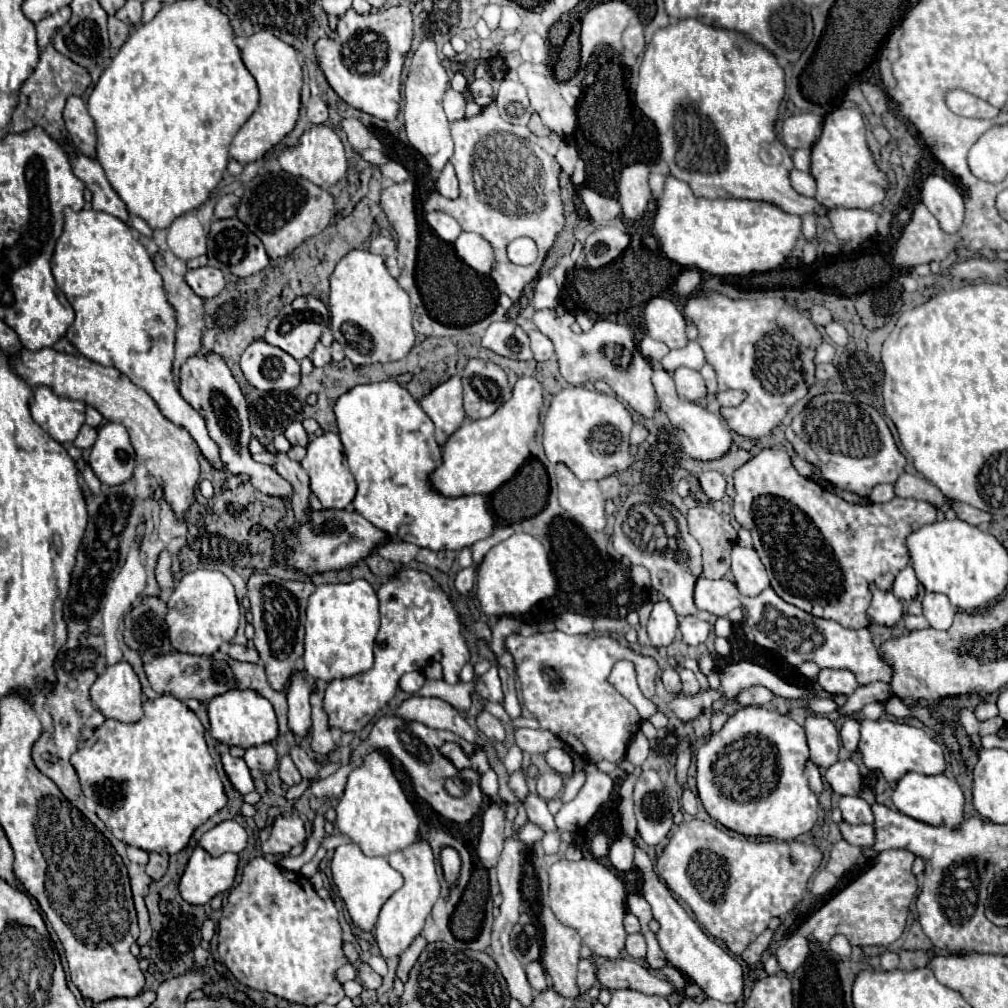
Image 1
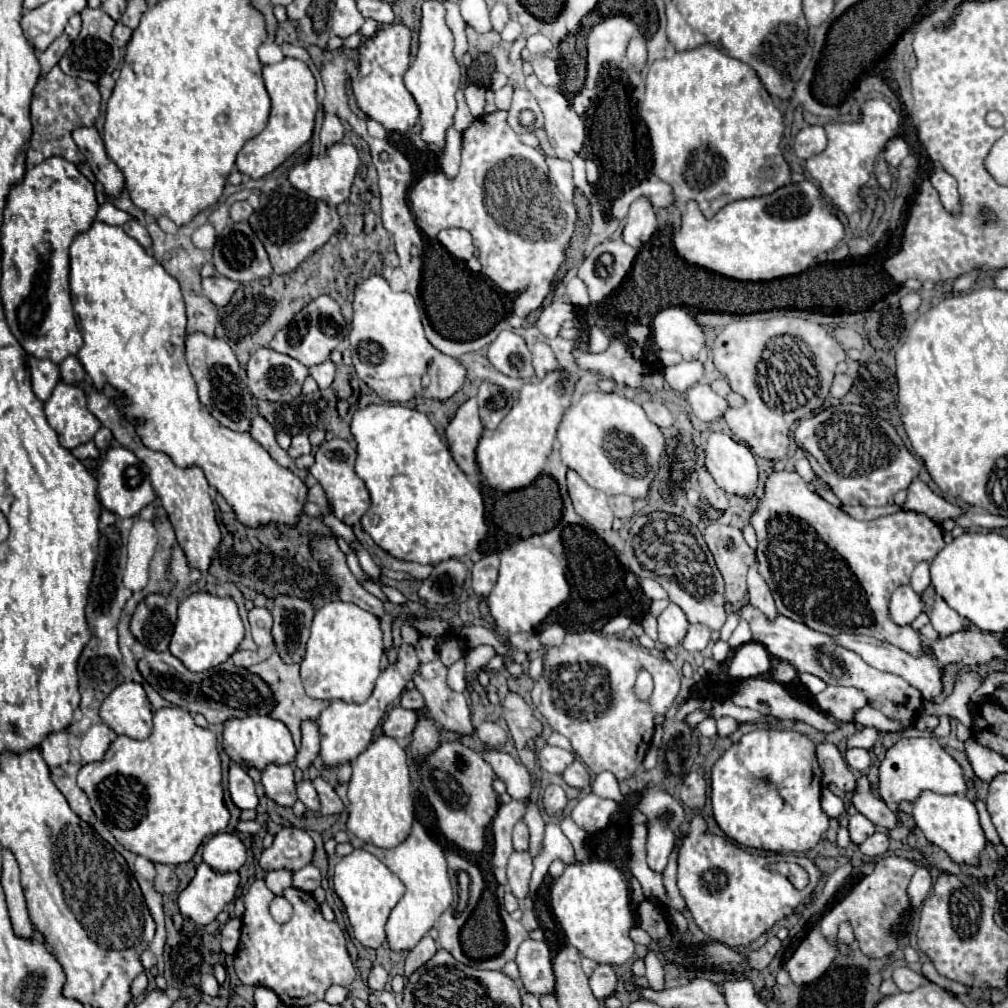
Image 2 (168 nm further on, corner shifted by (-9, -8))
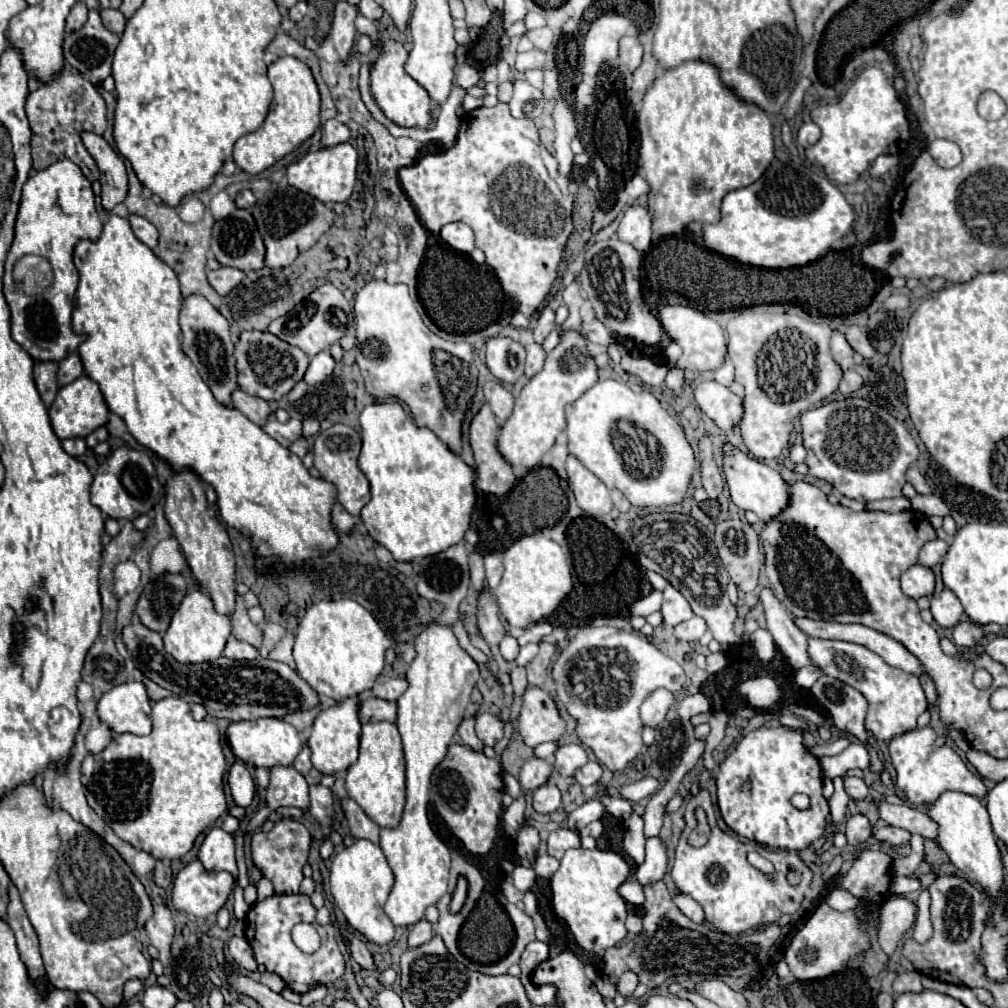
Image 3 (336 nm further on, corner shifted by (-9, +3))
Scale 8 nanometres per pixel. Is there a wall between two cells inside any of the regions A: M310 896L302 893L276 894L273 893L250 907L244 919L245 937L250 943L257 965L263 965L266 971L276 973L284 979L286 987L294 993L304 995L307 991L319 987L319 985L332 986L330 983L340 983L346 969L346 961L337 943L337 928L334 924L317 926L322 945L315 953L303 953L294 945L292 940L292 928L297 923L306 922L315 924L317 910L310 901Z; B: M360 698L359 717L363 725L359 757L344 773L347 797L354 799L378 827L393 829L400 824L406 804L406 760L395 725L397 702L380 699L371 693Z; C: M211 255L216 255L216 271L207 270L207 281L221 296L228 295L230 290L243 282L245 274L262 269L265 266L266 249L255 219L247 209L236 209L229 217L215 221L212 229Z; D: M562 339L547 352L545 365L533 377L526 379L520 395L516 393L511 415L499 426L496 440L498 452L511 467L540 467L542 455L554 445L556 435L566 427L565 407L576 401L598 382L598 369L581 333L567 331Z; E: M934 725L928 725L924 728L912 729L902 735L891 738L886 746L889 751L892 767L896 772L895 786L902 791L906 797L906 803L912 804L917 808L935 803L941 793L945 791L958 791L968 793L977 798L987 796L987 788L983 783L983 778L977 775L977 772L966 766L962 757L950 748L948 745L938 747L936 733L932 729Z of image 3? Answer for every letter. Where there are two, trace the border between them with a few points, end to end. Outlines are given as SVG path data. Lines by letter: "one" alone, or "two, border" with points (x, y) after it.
A: one
B: two, border (363, 723), (381, 720), (394, 723)
C: two, border (218, 266), (233, 266), (245, 273)
D: one
E: one

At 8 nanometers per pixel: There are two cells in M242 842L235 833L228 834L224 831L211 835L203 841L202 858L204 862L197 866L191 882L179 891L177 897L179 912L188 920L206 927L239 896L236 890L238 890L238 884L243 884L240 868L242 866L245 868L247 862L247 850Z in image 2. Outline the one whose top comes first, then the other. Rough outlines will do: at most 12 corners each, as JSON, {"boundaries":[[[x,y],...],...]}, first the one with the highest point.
{"boundaries":[[[221,831],[203,841],[202,858],[217,873],[242,872],[243,841]],[[202,862],[179,891],[179,912],[199,926],[239,896],[240,872]]]}

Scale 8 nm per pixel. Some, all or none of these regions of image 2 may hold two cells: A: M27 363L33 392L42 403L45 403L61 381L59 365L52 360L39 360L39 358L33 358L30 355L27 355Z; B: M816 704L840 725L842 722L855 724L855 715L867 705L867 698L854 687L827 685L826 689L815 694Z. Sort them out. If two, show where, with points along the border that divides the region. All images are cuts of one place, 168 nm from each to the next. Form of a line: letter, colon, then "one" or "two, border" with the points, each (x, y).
A: one
B: one

